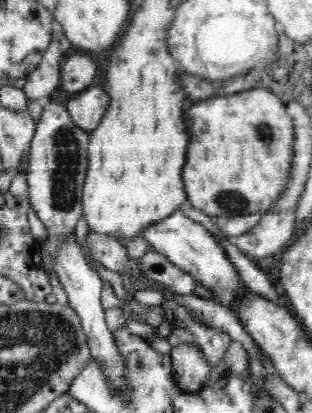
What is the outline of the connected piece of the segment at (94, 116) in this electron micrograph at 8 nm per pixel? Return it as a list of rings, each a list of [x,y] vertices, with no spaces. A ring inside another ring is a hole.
[[[89,86],[75,98],[70,99],[65,106],[73,126],[90,135],[94,129],[97,129],[107,109],[107,103],[109,98],[105,96],[105,90],[101,86]]]

